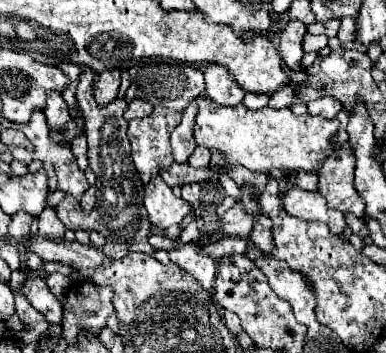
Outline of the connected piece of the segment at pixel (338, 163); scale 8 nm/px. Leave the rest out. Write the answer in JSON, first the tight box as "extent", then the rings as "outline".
{"extent":[318,147,364,217],"outline":[[[348,147],[336,150],[318,171],[318,192],[330,209],[364,217],[364,201],[354,188],[354,168],[352,150]]]}

